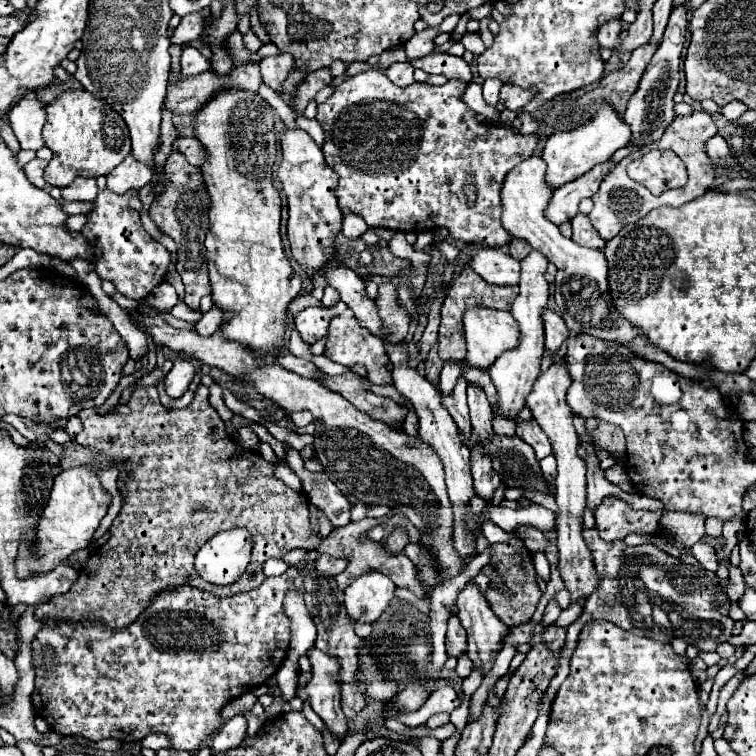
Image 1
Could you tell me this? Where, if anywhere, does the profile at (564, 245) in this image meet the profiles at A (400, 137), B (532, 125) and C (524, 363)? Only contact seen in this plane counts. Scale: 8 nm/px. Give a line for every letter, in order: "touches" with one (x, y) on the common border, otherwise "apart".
A: touches (500, 195)
B: apart
C: touches (543, 252)

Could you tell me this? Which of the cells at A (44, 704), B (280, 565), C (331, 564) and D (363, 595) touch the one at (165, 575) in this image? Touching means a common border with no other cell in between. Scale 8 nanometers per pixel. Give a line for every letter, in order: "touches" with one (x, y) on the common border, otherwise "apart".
A: touches (137, 617)
B: touches (265, 561)
C: touches (338, 556)
D: touches (375, 568)

